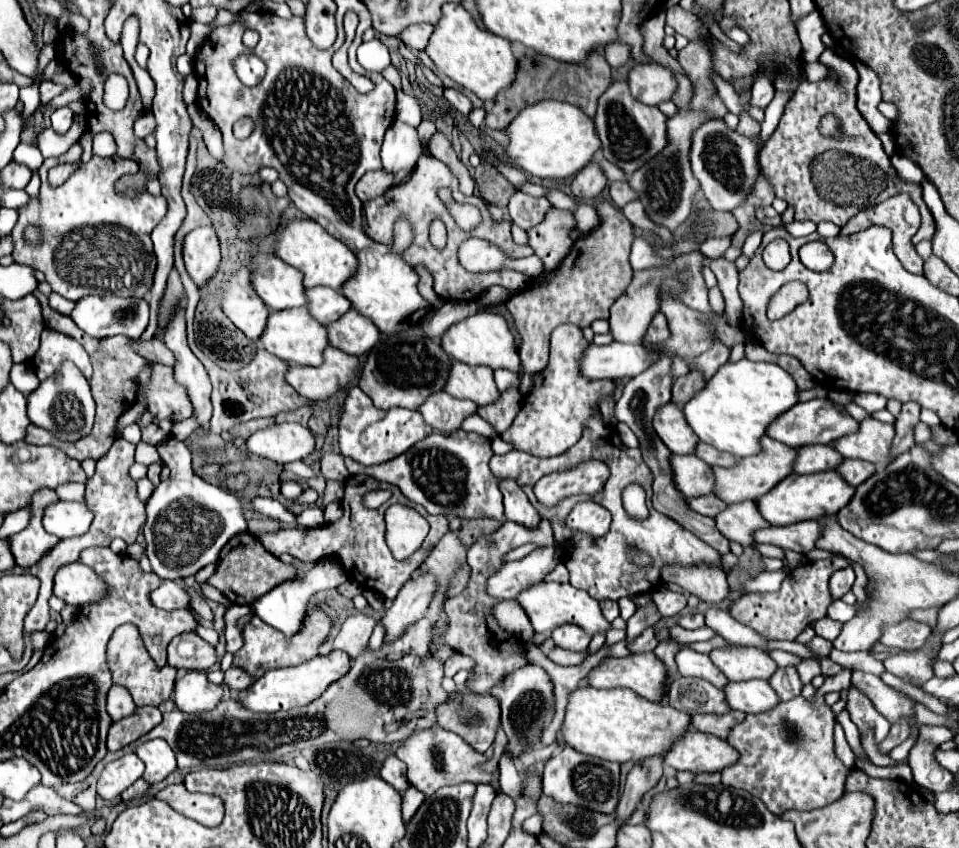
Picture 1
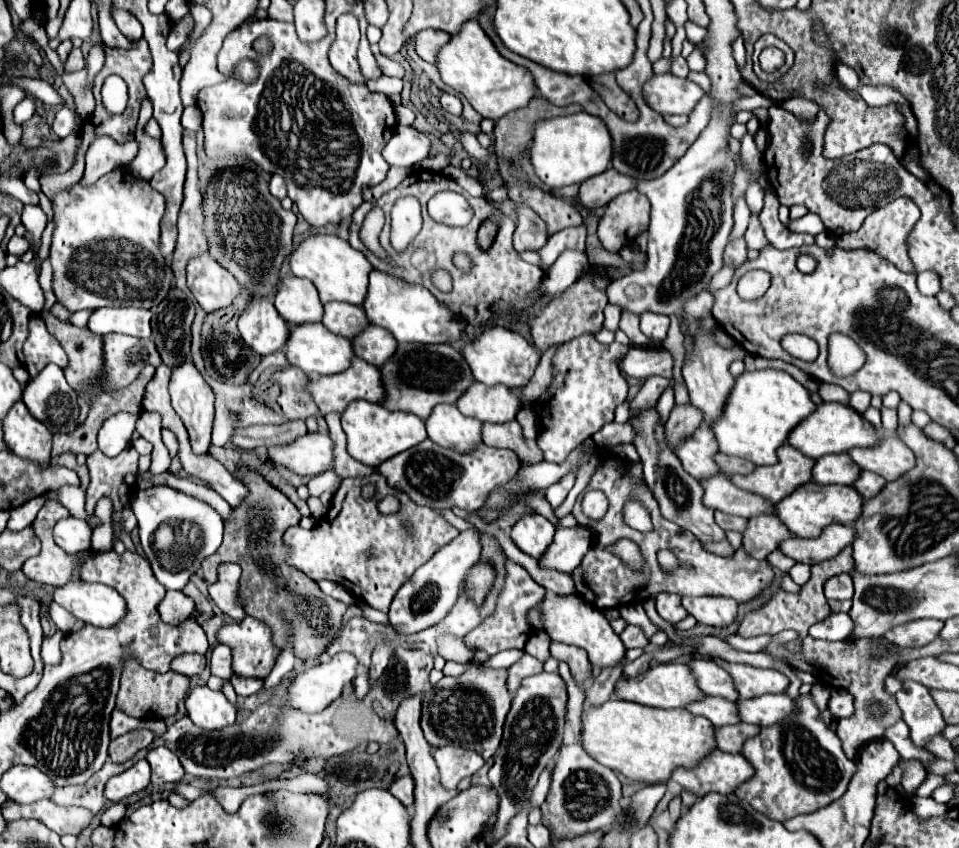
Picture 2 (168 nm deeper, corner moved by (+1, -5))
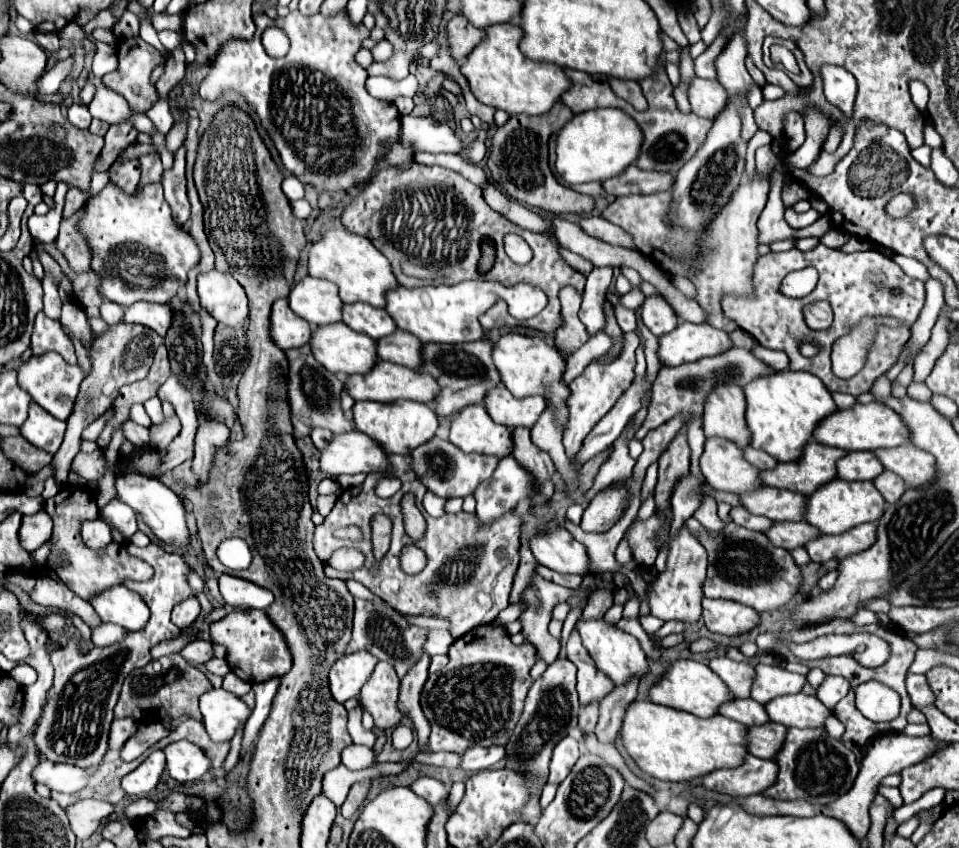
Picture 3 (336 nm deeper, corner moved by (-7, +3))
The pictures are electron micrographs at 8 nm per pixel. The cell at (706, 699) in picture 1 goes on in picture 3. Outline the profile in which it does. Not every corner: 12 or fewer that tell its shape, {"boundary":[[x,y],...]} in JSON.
{"boundary":[[752,698],[726,702],[720,714],[744,726],[770,722]]}

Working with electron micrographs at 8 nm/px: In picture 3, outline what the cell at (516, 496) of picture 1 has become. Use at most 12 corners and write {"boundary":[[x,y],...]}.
{"boundary":[[566,528],[536,534],[536,560],[560,574],[590,574],[586,546]]}

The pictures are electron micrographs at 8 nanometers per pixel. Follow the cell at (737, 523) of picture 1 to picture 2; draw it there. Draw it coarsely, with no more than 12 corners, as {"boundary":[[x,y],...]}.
{"boundary":[[758,514],[742,532],[756,560],[792,534],[774,514]]}

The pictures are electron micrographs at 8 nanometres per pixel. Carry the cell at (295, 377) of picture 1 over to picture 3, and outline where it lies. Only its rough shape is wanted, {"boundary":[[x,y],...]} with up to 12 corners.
{"boundary":[[392,362],[350,376],[354,400],[430,404],[440,394],[426,372]]}

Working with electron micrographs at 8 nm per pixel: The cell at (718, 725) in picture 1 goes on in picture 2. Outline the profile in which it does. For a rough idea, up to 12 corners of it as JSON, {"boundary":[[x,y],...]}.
{"boundary":[[722,726],[714,730],[716,746],[722,752],[738,754],[748,736],[756,736],[760,726]]}

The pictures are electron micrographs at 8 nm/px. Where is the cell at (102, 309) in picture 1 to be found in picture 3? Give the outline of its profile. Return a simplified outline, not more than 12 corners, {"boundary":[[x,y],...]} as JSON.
{"boundary":[[138,302],[124,322],[142,324],[166,336],[174,312],[168,304]]}

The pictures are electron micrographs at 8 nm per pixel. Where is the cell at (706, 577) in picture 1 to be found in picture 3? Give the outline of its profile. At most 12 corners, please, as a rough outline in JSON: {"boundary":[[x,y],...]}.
{"boundary":[[702,600],[706,628],[740,636],[760,624],[750,606],[730,600]]}

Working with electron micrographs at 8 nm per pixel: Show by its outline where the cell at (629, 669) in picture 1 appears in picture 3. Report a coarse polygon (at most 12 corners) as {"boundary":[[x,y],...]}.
{"boundary":[[676,660],[650,688],[654,704],[700,718],[734,700],[696,660]]}

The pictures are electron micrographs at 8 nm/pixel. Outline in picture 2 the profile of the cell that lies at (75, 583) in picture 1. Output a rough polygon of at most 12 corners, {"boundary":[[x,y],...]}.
{"boundary":[[70,580],[54,602],[102,628],[126,614],[122,596],[98,582]]}

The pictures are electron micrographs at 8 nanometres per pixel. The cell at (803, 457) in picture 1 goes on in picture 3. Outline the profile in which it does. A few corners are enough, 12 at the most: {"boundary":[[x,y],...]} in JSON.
{"boundary":[[874,452],[838,460],[842,480],[874,480],[884,472]]}

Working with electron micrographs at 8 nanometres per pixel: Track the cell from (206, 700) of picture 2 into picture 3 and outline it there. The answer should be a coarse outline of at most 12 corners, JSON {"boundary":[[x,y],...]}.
{"boundary":[[224,688],[200,696],[214,742],[230,742],[250,708]]}

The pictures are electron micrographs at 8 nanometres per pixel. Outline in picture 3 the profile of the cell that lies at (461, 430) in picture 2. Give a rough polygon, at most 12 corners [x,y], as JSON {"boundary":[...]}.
{"boundary":[[482,404],[452,418],[450,442],[462,452],[512,456],[512,430]]}

